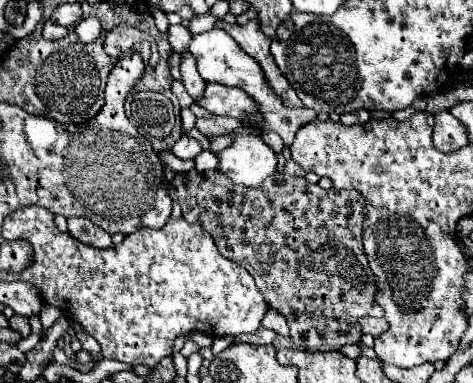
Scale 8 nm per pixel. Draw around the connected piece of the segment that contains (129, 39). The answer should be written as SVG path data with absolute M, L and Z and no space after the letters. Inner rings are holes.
M119 24L111 30L105 32L103 36L103 50L111 56L111 58L123 58L131 52L131 48L137 44L137 42L143 42L143 40L149 40L151 42L151 64L157 64L159 60L159 52L157 52L157 42L143 30L135 28L135 26L129 26L129 24Z

